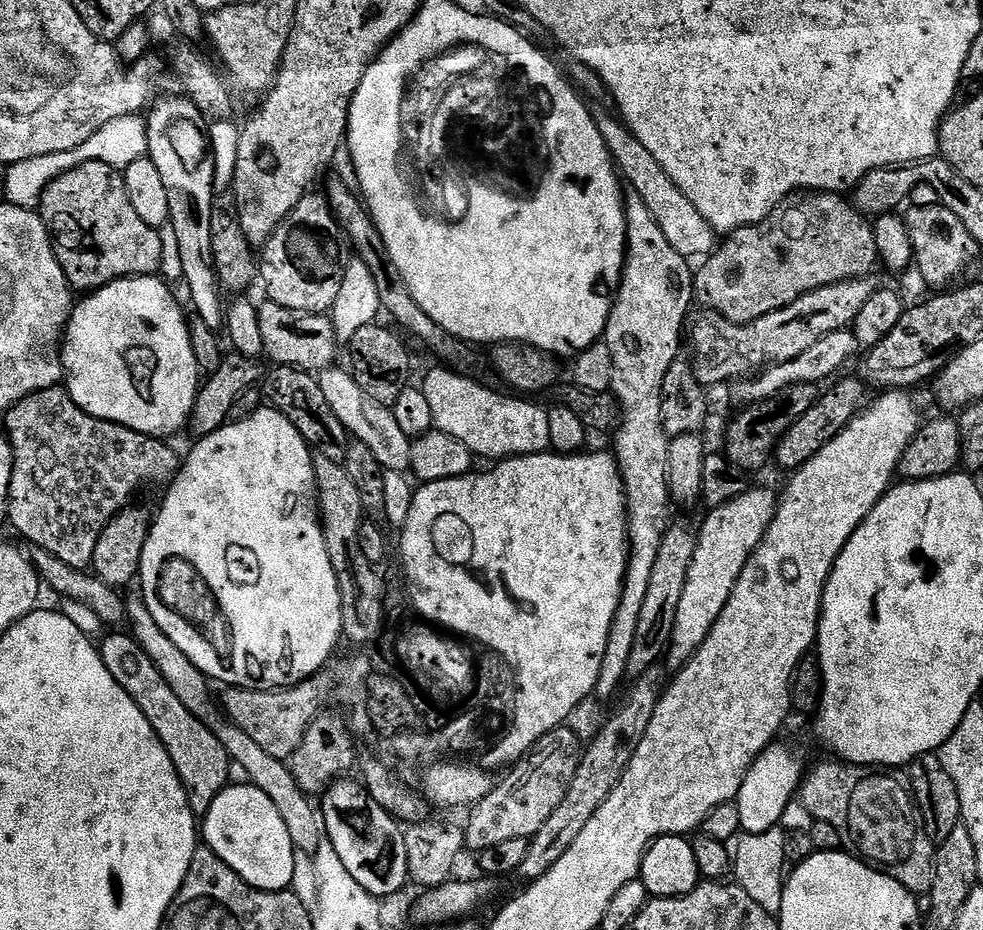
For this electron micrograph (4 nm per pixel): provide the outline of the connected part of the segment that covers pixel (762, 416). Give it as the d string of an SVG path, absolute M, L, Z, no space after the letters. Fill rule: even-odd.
M804 386L791 387L786 394L776 395L771 400L749 407L741 416L733 415L727 421L728 429L724 432L723 455L728 457L733 468L748 470L747 468L760 468L773 455L774 449L781 436L788 431L788 427L806 410L812 407L814 396L807 392Z

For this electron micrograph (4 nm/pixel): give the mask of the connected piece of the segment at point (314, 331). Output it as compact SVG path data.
M264 302L264 305L259 305L258 319L262 328L263 355L265 357L269 356L273 360L271 362L273 365L286 368L299 368L301 370L321 370L333 367L335 360L332 359L336 356L338 343L331 315L319 312L299 312L298 310L290 310L286 306Z

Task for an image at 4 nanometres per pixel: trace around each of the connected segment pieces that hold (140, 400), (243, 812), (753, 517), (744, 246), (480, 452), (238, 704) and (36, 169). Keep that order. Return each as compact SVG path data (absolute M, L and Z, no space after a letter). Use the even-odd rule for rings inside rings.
M159 275L124 277L120 280L113 280L100 289L95 289L86 300L80 301L73 307L72 316L68 320L68 326L62 338L61 364L64 367L64 386L71 394L72 401L84 412L99 420L112 421L118 425L124 425L128 429L134 429L136 433L143 436L152 436L156 439L169 438L168 436L186 428L192 415L192 408L196 403L196 396L199 392L200 371L197 366L197 359L194 358L193 344L190 342L187 317L184 316L177 300L172 297L172 292L160 281Z
M232 782L216 795L202 816L202 840L252 888L282 892L293 887L298 850L292 844L286 822L282 822L282 814L278 814L274 802L256 784Z
M752 486L738 498L719 504L707 513L709 516L705 518L704 525L696 532L696 549L686 574L686 586L682 586L682 598L678 598L674 626L666 644L666 658L668 656L672 670L679 670L687 664L720 617L746 562L766 534L776 513L777 503L777 493Z
M809 191L807 194L797 195L775 208L762 222L737 228L725 240L728 241L725 244L723 241L701 263L704 265L700 269L695 269L694 296L708 310L723 316L732 324L753 324L758 318L790 306L798 298L820 287L867 277L868 271L878 264L869 217L857 211L855 205L843 195L830 192Z
M436 366L433 372L424 376L422 389L430 404L433 425L439 431L458 438L477 457L533 456L552 448L550 442L549 409L531 404L528 398L503 396L468 376L459 376L459 371ZM524 399L524 400L519 400Z
M319 679L304 680L291 688L279 690L241 690L235 686L229 687L224 696L223 707L228 707L227 715L233 724L240 728L266 754L276 756L279 760L287 761L298 750L309 724L316 719L320 708ZM320 708L320 709L319 709Z
M124 115L122 118L111 119L82 146L78 146L74 150L46 154L42 158L30 158L11 165L5 171L8 173L4 176L3 199L19 208L35 209L39 205L40 199L44 197L44 191L47 190L49 184L76 165L85 164L87 161L100 161L120 172L129 168L133 162L143 159L147 155L147 147L147 121L141 115Z

